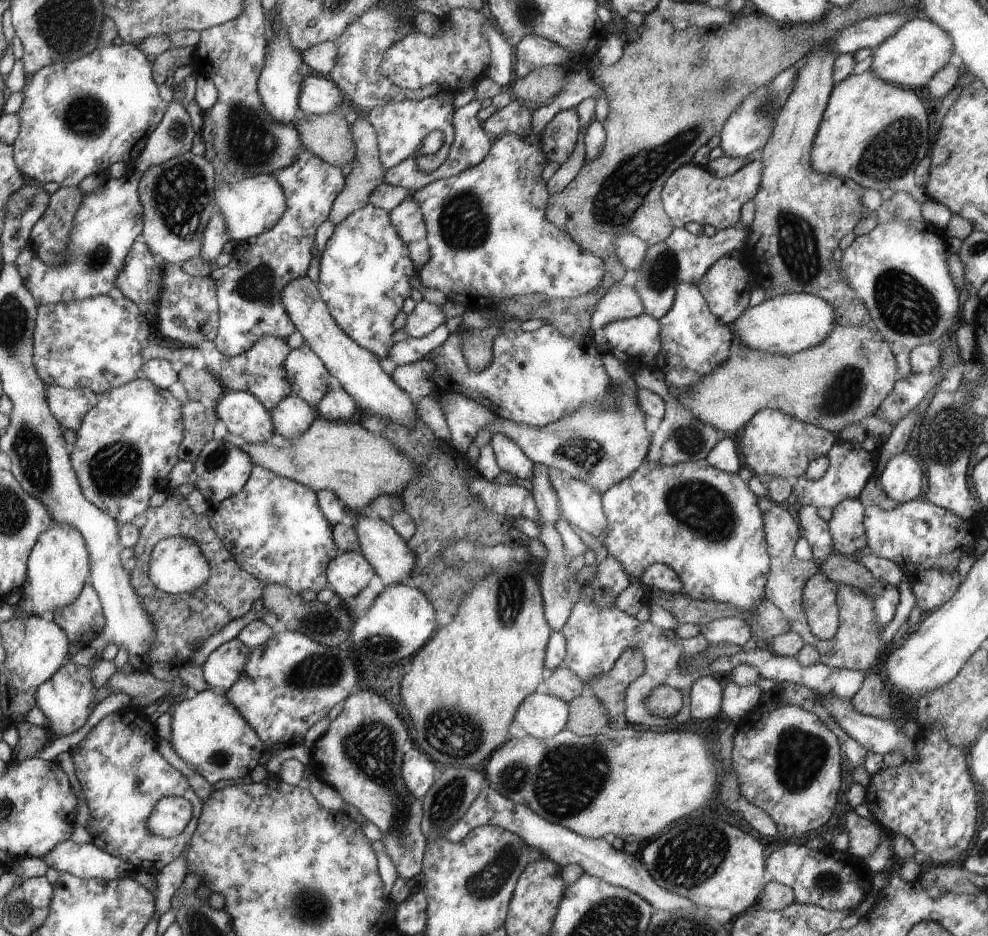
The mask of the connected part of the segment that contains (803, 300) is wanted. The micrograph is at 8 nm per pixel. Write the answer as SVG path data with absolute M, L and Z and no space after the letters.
M784 293L776 298L767 297L761 304L745 310L731 328L737 335L733 343L744 343L751 349L791 355L814 348L826 342L836 326L837 314L831 303L818 295Z

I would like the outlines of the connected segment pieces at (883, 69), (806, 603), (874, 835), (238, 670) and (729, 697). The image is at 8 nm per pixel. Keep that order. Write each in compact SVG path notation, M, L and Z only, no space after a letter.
M928 18L912 19L902 25L890 38L874 50L871 71L886 82L905 89L926 88L928 81L953 60L953 40L938 24Z
M826 574L812 575L803 588L801 600L811 633L820 640L832 640L838 630L836 592L840 584Z
M850 811L846 815L846 833L849 836L847 852L866 861L880 846L882 834L886 832L874 820Z
M237 638L220 645L202 665L206 684L226 691L234 686L248 666L251 649Z
M723 681L723 711L730 720L738 723L752 712L758 704L762 691L756 683L738 685L734 681Z

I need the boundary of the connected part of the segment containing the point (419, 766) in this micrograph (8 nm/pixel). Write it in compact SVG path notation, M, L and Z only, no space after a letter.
M412 748L408 750L408 754L404 753L403 781L417 799L422 800L423 796L430 792L431 786L435 784L434 770L436 770L434 761L427 754L422 754L420 750Z

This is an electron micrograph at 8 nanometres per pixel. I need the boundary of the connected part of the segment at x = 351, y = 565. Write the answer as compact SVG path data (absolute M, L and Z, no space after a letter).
M362 552L340 553L327 566L327 578L330 588L337 594L342 602L347 598L354 598L359 592L366 589L368 580L374 576L374 569L368 564Z

